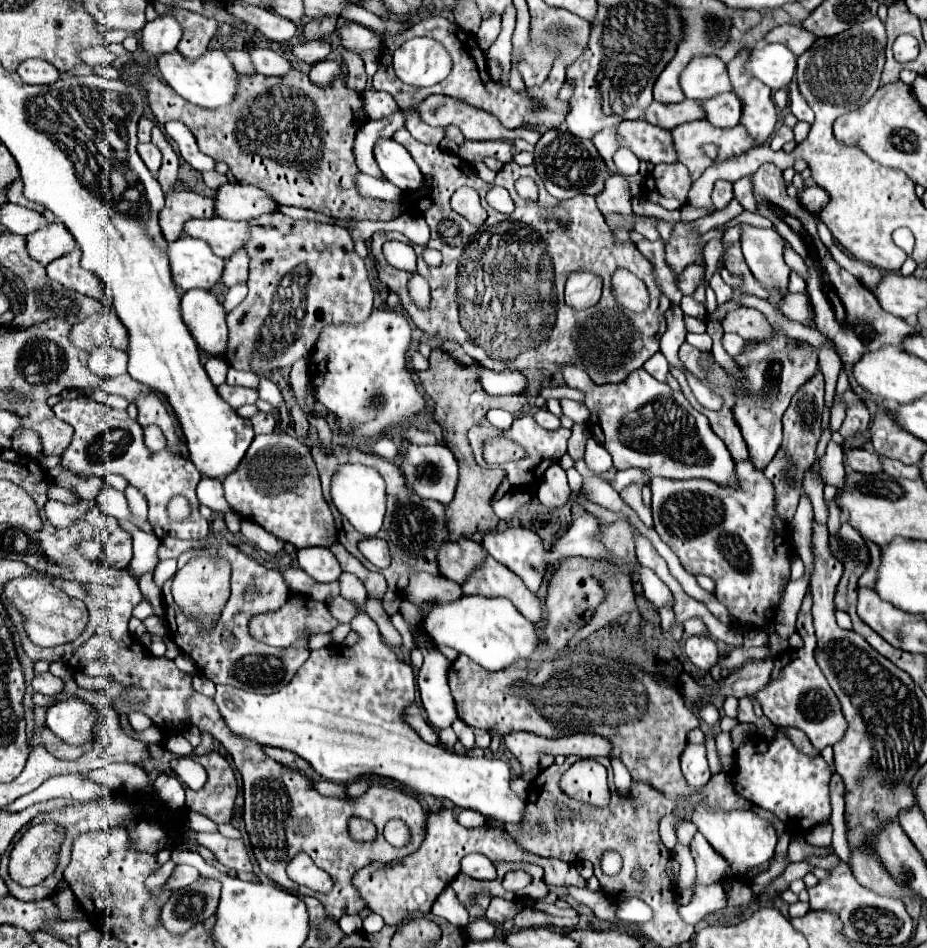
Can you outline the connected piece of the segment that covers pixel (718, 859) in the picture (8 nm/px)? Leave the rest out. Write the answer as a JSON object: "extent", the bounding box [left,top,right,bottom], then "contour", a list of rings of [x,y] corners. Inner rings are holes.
{"extent":[691,834,727,884],"contour":[[[695,834],[691,840],[691,854],[697,864],[697,884],[713,884],[723,878],[727,872],[727,860],[715,852],[715,848],[703,838],[703,834]]]}

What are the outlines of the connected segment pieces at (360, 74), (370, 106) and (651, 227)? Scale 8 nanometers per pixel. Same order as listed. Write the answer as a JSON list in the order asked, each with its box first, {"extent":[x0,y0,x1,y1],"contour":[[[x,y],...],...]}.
[{"extent":[341,50,367,92],"contour":[[[341,50],[341,60],[345,62],[347,66],[347,72],[349,72],[349,84],[357,90],[357,92],[363,92],[365,90],[365,82],[367,82],[367,76],[365,76],[365,64],[363,64],[363,58],[355,52],[349,52],[349,50]]]},{"extent":[363,90,399,120],"contour":[[[367,90],[363,94],[363,100],[365,100],[365,110],[367,110],[367,116],[371,120],[381,120],[381,118],[387,118],[391,114],[395,114],[399,110],[397,102],[393,100],[391,94],[387,92],[377,92],[377,90]]]},{"extent":[635,218,659,240],"contour":[[[645,218],[641,222],[635,224],[635,232],[643,234],[647,240],[657,240],[659,232],[657,232],[657,222],[653,218]]]}]

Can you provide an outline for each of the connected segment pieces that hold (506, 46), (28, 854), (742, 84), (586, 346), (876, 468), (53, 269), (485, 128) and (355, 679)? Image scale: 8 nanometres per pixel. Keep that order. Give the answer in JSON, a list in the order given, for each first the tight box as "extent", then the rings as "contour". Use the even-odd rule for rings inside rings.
[{"extent":[487,10,515,84],"contour":[[[509,10],[503,20],[503,30],[497,42],[487,50],[487,58],[497,60],[501,66],[501,84],[509,84],[509,70],[511,70],[511,36],[515,30],[515,12]]]},{"extent":[8,824,61,887],"contour":[[[39,824],[29,828],[10,854],[8,872],[12,880],[25,887],[45,880],[55,870],[61,840],[61,826]]]},{"extent":[727,50,777,146],"contour":[[[747,50],[739,52],[727,64],[727,70],[729,70],[733,92],[737,94],[737,98],[741,98],[743,104],[743,114],[739,124],[743,124],[745,130],[753,136],[755,146],[761,146],[765,144],[765,140],[771,136],[775,128],[777,110],[771,100],[769,86],[763,86],[763,82],[755,78],[747,78],[743,74],[745,60],[747,60]]]},{"extent":[371,128,669,384],"contour":[[[407,128],[397,130],[393,140],[397,140],[409,150],[409,154],[425,176],[427,192],[419,196],[419,206],[431,228],[429,248],[437,248],[445,256],[445,262],[439,268],[427,268],[421,258],[423,246],[413,246],[419,260],[417,272],[421,272],[421,276],[425,276],[431,284],[431,306],[427,312],[419,312],[409,300],[405,286],[411,274],[381,264],[385,262],[381,254],[381,244],[385,240],[407,238],[399,232],[373,234],[371,254],[377,262],[377,278],[389,292],[395,292],[399,296],[403,312],[417,328],[421,328],[429,336],[439,336],[441,340],[457,342],[477,364],[495,372],[517,370],[517,366],[545,368],[555,372],[561,370],[565,364],[575,364],[587,370],[595,384],[625,380],[633,370],[641,368],[659,350],[659,338],[665,332],[663,314],[669,302],[663,304],[663,292],[655,282],[651,268],[653,264],[645,260],[643,254],[639,254],[635,244],[621,246],[613,242],[611,232],[607,230],[607,222],[599,212],[593,196],[579,194],[573,200],[563,202],[541,196],[543,200],[539,202],[525,202],[517,196],[513,184],[521,176],[531,176],[539,180],[535,166],[519,166],[515,162],[509,162],[497,172],[495,182],[489,184],[471,172],[469,162],[463,162],[459,156],[445,152],[439,146],[417,142],[407,132]],[[461,186],[475,188],[481,198],[485,198],[485,194],[493,186],[503,186],[505,190],[509,190],[515,202],[515,212],[501,214],[487,206],[487,222],[475,228],[463,216],[449,208],[449,198]],[[549,206],[565,208],[569,214],[567,224],[557,226],[553,222],[545,222],[543,208]],[[579,268],[597,272],[603,278],[603,296],[599,304],[589,310],[573,310],[563,300],[565,278],[571,270]],[[617,268],[627,268],[635,272],[643,282],[647,282],[647,288],[651,292],[651,304],[643,314],[633,314],[629,310],[617,308],[617,304],[613,302],[611,274]],[[443,276],[455,276],[455,280],[451,278],[447,290],[441,288]],[[561,308],[561,314],[567,318],[555,318],[559,316]]]},{"extent":[845,448,881,474],"contour":[[[853,448],[845,454],[845,464],[855,470],[855,472],[865,472],[865,474],[877,474],[881,472],[879,456],[875,452],[867,452],[863,448]]]},{"extent":[45,248,103,298],"contour":[[[75,248],[73,252],[53,260],[51,264],[45,266],[47,276],[55,282],[61,282],[61,286],[65,286],[67,290],[85,294],[85,296],[93,296],[93,298],[103,298],[103,288],[99,286],[99,278],[95,278],[95,274],[91,274],[89,270],[83,270],[79,264],[79,248]]]},{"extent":[437,98,539,144],"contour":[[[445,98],[445,104],[437,108],[437,126],[457,126],[467,140],[515,140],[523,138],[529,144],[537,144],[539,132],[535,128],[523,126],[517,130],[507,130],[499,120],[483,110],[467,106],[455,98]]]},{"extent":[215,614,525,824],"contour":[[[357,614],[351,620],[351,630],[359,634],[359,642],[355,646],[327,646],[313,650],[295,678],[275,694],[263,696],[217,684],[215,700],[225,726],[235,736],[255,742],[261,748],[271,746],[295,752],[297,756],[305,758],[319,776],[337,784],[349,784],[361,776],[375,774],[393,778],[417,794],[447,798],[453,800],[453,804],[459,808],[479,810],[485,818],[497,818],[503,824],[521,824],[525,802],[509,788],[511,772],[507,762],[467,754],[461,756],[443,746],[431,746],[423,742],[417,732],[403,720],[405,708],[415,704],[413,668],[407,662],[401,662],[397,654],[383,642],[379,628],[367,614]]]}]

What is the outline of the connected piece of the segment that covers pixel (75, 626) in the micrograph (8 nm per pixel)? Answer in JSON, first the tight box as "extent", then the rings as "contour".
{"extent":[3,576,87,646],"contour":[[[39,576],[13,578],[11,582],[5,584],[3,594],[23,614],[25,632],[29,640],[35,642],[37,646],[59,646],[59,644],[73,642],[85,628],[85,622],[87,622],[85,604],[81,600],[71,600],[59,588],[51,586],[45,578],[39,578]]]}

